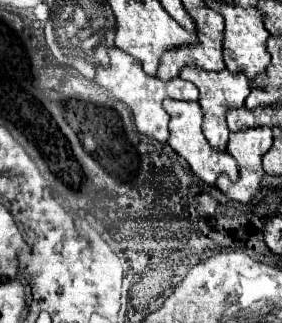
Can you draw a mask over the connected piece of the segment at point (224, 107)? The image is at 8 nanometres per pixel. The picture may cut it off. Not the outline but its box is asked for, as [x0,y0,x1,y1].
[179,67,251,153]

